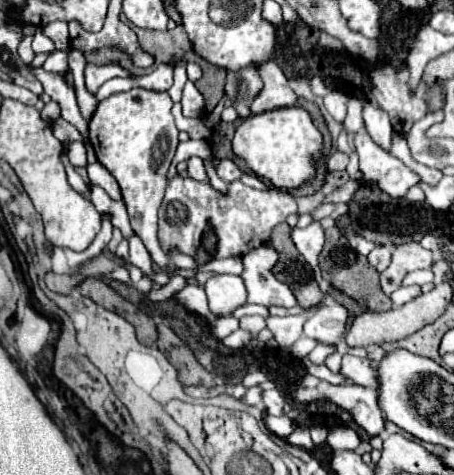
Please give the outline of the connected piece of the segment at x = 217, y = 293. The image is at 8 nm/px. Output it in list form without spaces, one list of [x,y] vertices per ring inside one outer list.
[[[213,275],[205,285],[209,309],[215,317],[231,317],[247,301],[247,291],[239,275]]]

